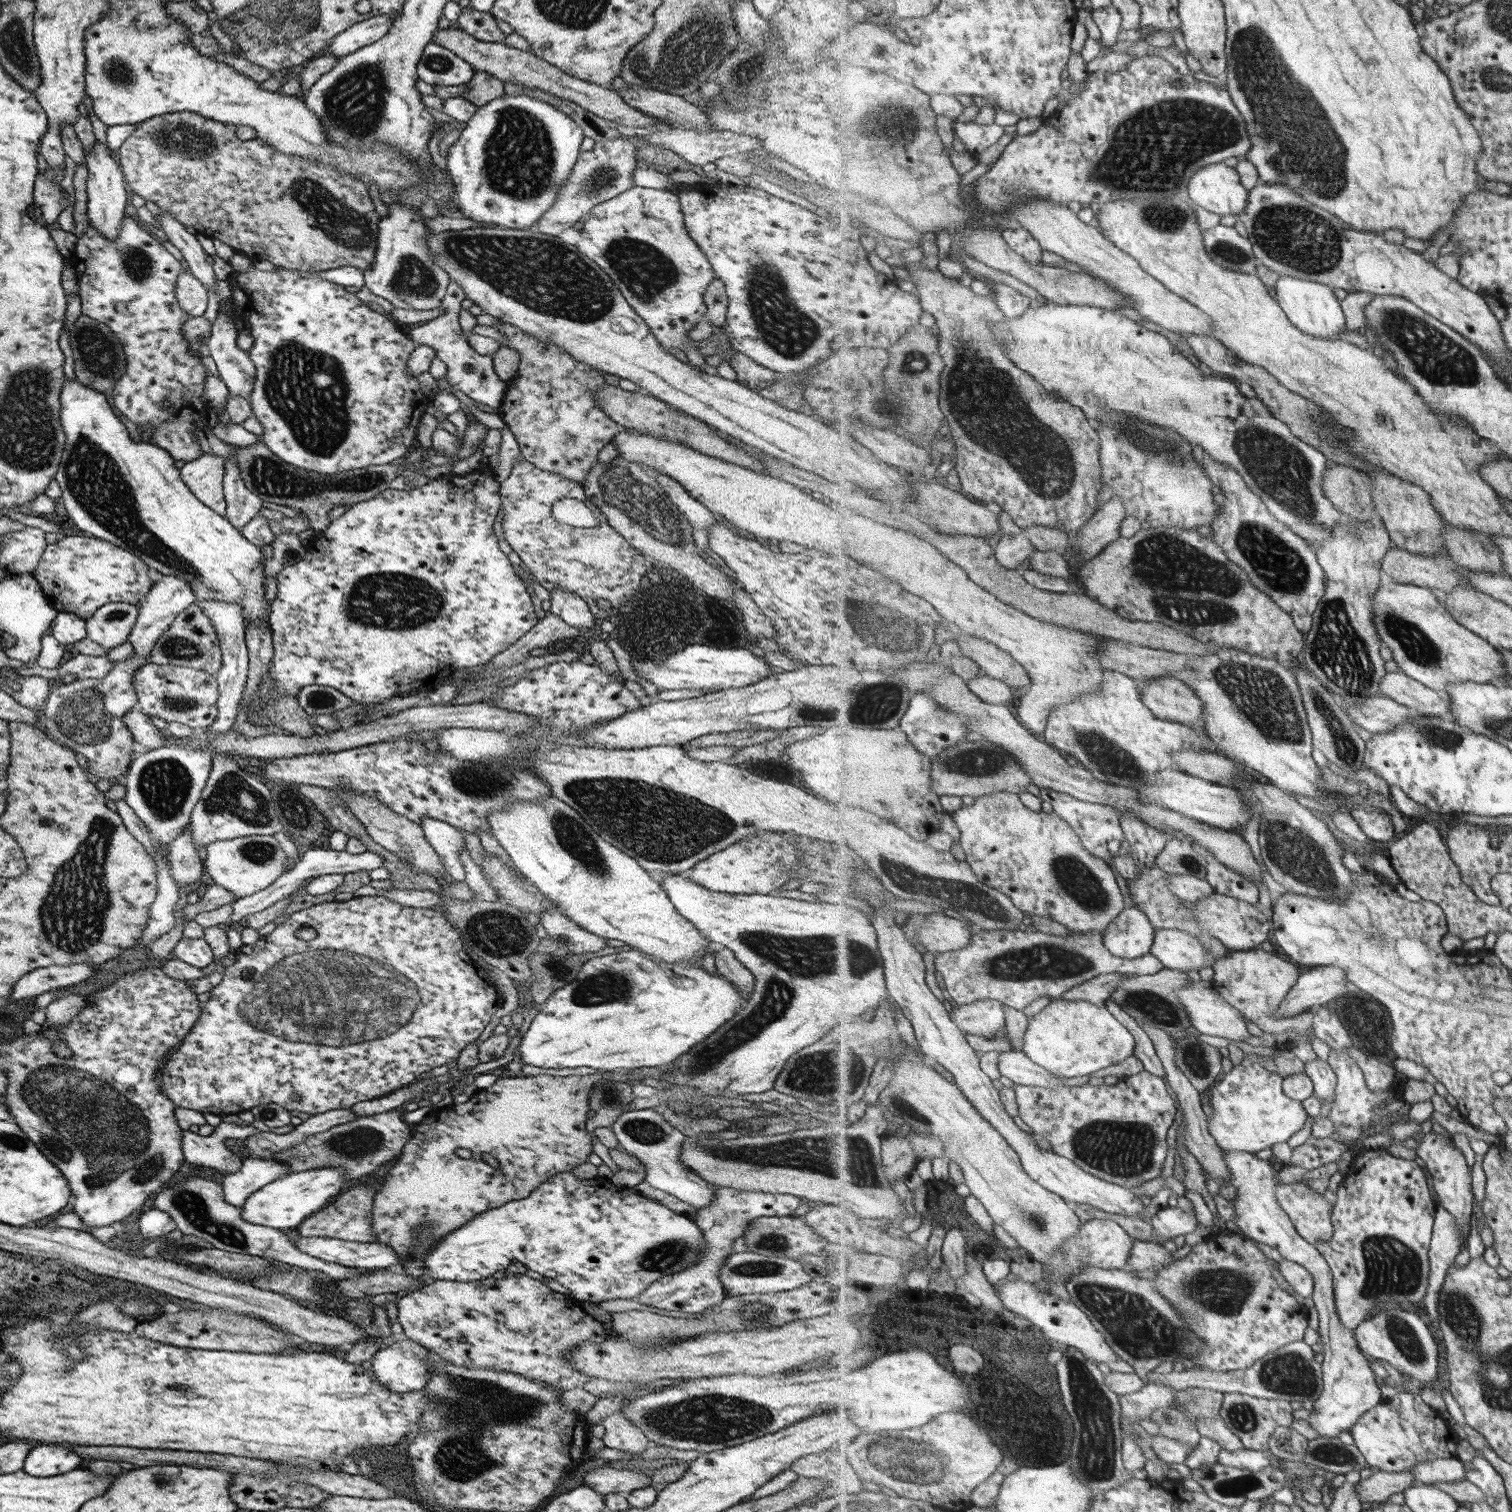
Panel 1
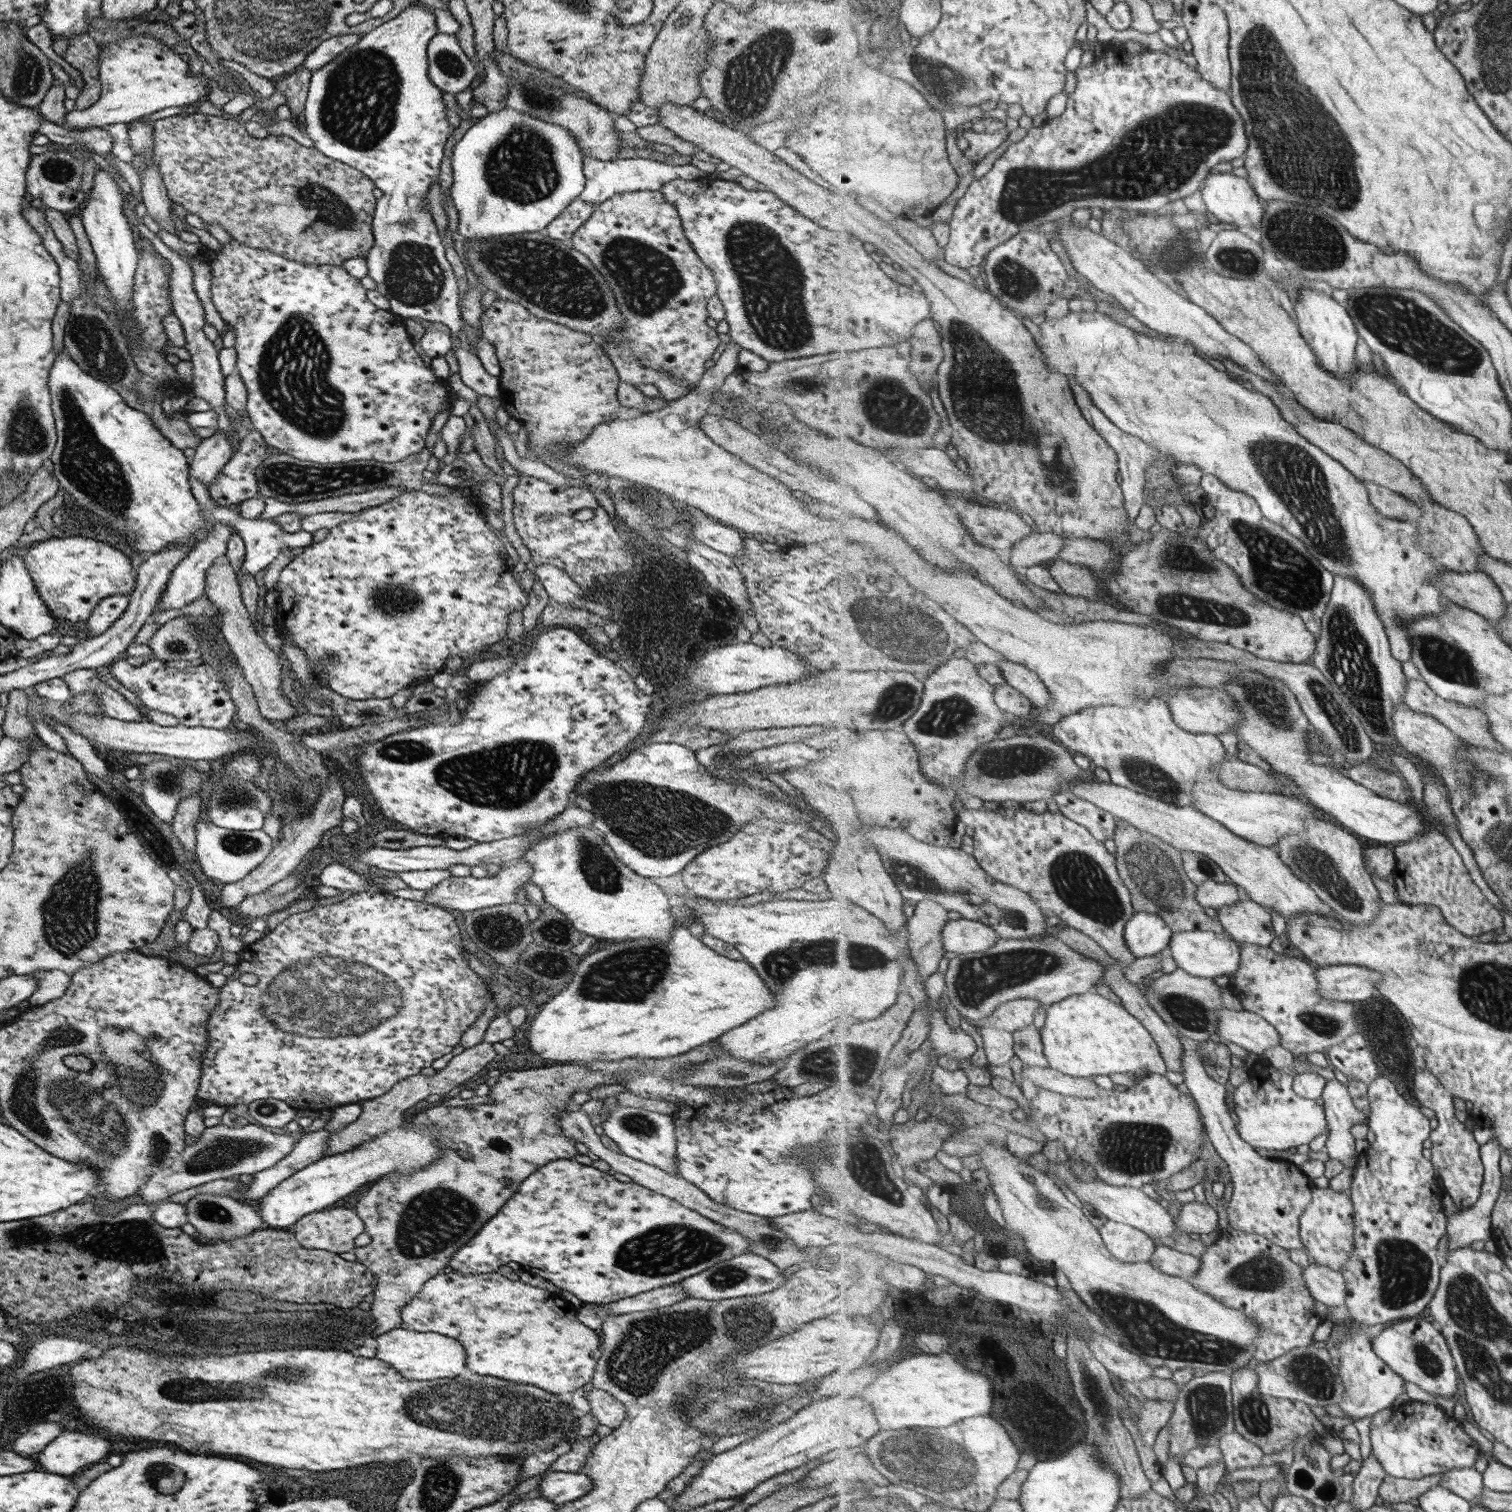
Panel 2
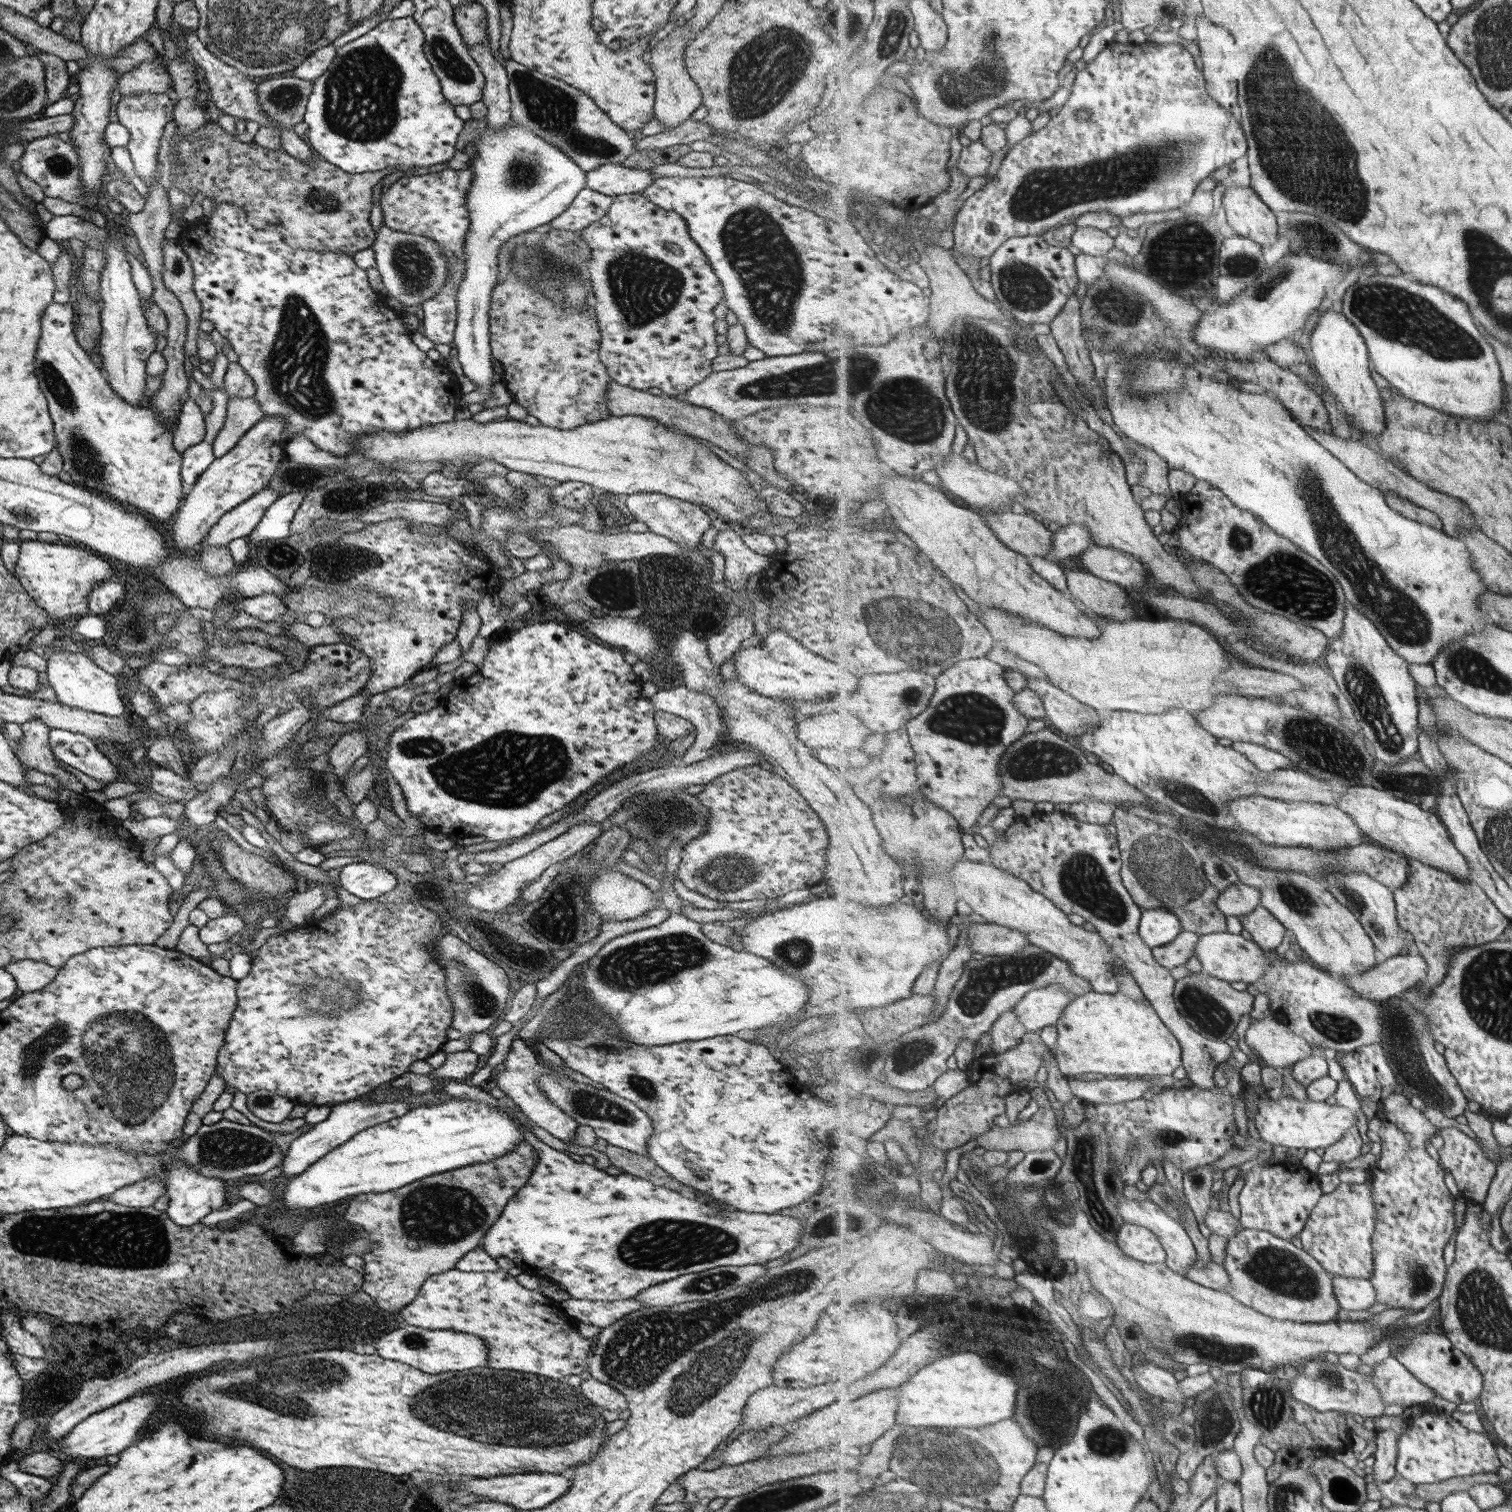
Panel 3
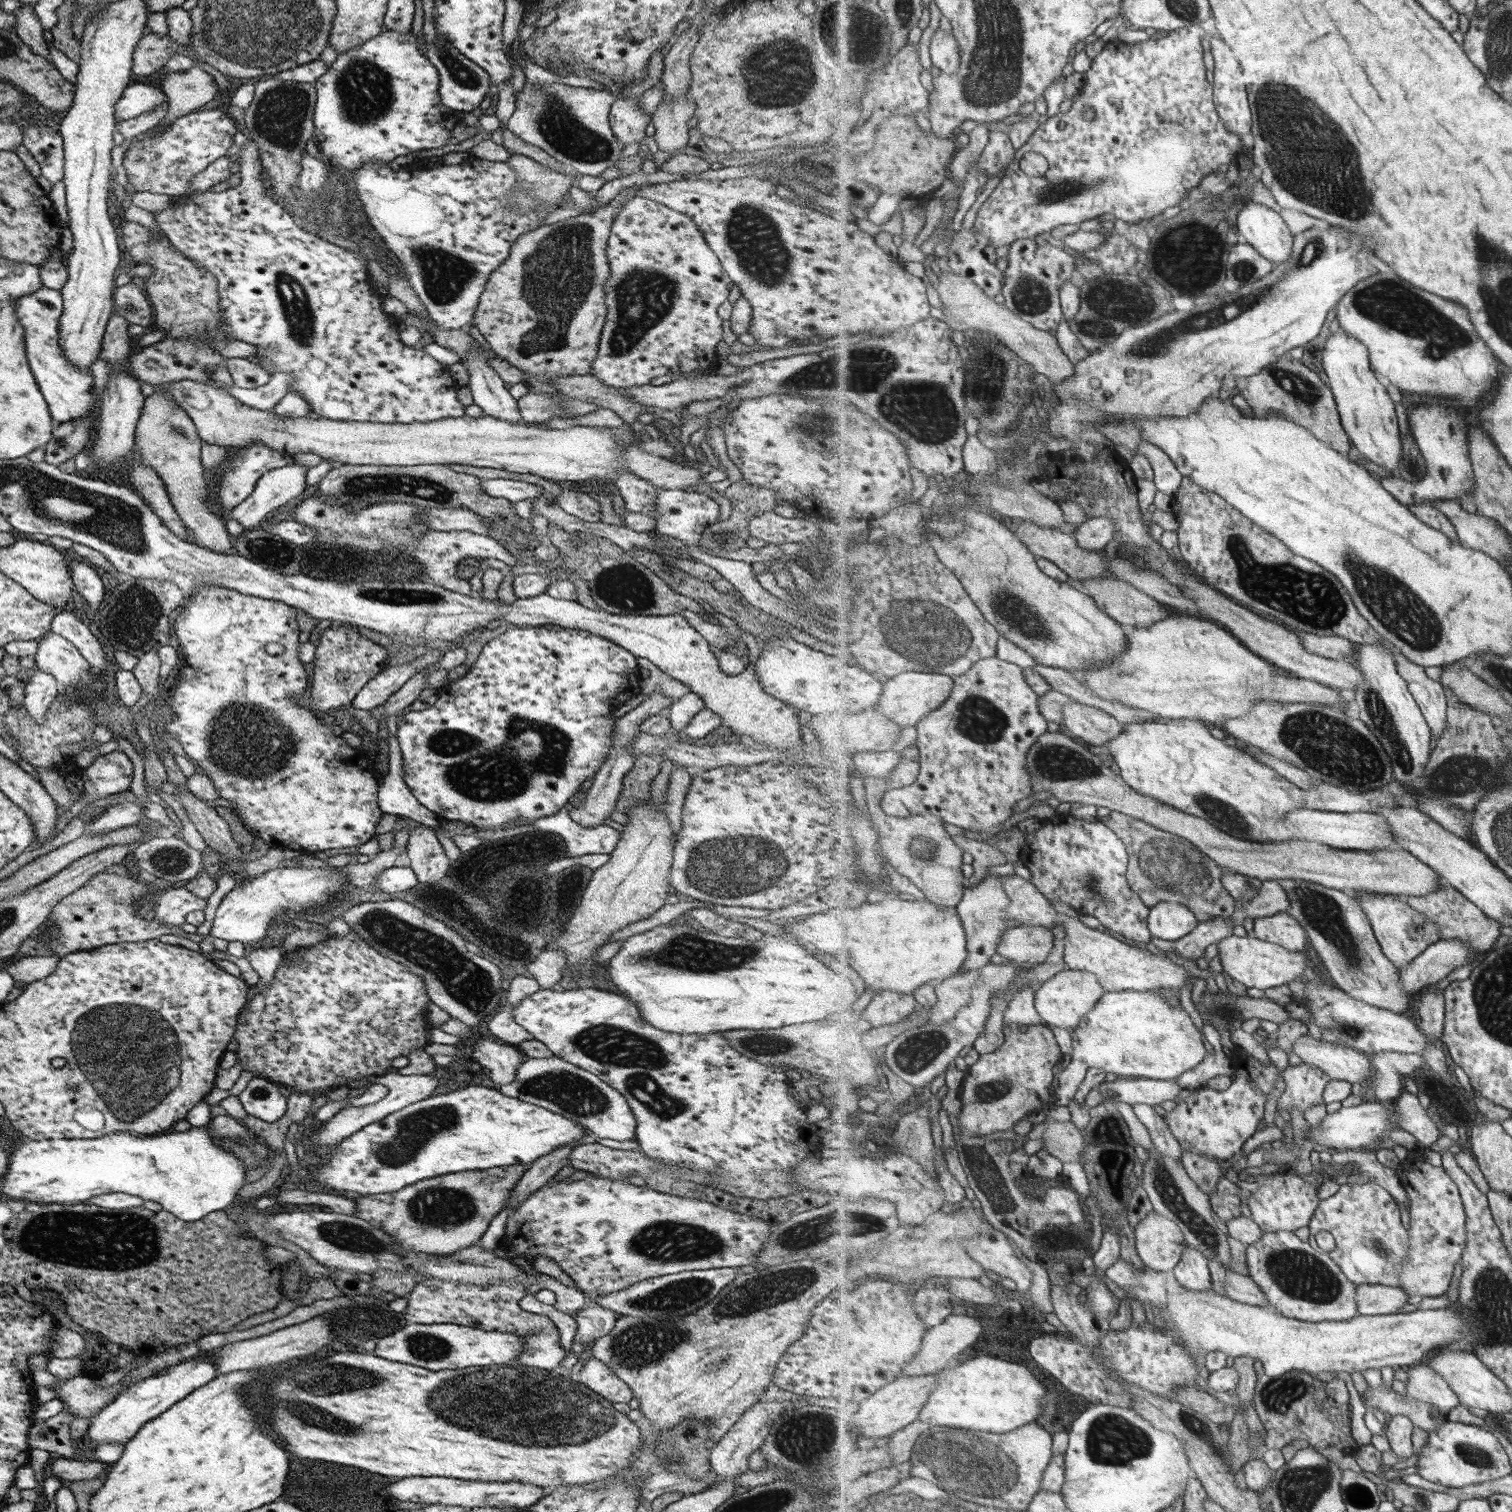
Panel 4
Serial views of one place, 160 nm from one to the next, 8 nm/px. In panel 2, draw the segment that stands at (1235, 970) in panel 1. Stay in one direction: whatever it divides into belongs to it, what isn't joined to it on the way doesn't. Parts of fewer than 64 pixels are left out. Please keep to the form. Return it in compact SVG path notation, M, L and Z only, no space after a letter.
M1243 942L1241 945L1241 969L1231 978L1231 990L1241 1002L1244 1010L1265 1017L1273 1028L1281 1034L1281 1047L1290 1051L1293 1056L1311 1054L1311 1052L1327 1053L1331 1047L1345 1043L1349 1037L1359 1033L1357 1026L1357 1008L1351 1002L1327 1000L1319 994L1317 966L1308 960L1289 957L1273 952L1270 947Z

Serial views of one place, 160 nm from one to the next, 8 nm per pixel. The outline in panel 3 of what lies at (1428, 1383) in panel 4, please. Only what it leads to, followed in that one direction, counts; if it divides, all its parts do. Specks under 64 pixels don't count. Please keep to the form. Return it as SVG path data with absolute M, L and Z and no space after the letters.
M1388 1357L1379 1365L1367 1370L1371 1380L1382 1392L1386 1404L1411 1406L1430 1404L1436 1392L1423 1384L1399 1359Z

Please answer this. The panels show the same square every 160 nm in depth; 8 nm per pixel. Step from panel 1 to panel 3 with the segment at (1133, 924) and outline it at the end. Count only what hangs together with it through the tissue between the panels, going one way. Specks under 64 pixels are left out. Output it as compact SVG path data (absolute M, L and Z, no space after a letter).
M1144 909L1140 933L1152 949L1173 942L1183 931L1181 919L1169 909Z

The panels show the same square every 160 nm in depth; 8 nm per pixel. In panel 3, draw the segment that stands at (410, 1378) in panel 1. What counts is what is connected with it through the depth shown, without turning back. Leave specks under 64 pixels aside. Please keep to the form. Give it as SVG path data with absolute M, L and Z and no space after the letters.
M403 1324L373 1342L377 1356L394 1360L417 1368L418 1371L433 1373L467 1370L486 1364L488 1348L486 1342L466 1332L449 1329L426 1329Z

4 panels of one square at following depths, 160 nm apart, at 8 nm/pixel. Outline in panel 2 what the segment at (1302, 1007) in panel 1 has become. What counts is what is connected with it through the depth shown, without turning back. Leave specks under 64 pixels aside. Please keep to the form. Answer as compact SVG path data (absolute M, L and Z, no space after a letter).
M1355 965L1317 967L1319 994L1327 1000L1360 1002L1373 998L1383 974Z

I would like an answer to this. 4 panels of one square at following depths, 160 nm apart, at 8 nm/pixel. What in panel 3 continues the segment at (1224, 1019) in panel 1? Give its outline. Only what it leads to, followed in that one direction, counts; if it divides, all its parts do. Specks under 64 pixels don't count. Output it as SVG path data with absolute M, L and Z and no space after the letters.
M1271 1015L1264 1019L1251 1019L1245 1042L1267 1064L1281 1070L1316 1053L1307 1040Z

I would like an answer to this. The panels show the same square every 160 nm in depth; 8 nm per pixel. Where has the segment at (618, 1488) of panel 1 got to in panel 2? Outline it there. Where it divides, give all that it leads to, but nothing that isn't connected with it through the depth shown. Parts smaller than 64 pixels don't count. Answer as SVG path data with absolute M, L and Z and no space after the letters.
M582 1471L549 1472L539 1480L539 1494L555 1505L563 1505L591 1490L591 1479Z

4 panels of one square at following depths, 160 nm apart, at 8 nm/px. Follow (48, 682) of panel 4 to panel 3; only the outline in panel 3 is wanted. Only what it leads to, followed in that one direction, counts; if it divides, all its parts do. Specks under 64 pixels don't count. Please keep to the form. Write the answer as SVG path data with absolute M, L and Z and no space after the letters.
M30 718L20 724L22 737L17 740L19 749L13 751L21 766L26 769L35 769L43 774L56 776L62 785L69 785L78 793L85 789L74 775L59 769L57 762L48 746L49 727L38 718Z

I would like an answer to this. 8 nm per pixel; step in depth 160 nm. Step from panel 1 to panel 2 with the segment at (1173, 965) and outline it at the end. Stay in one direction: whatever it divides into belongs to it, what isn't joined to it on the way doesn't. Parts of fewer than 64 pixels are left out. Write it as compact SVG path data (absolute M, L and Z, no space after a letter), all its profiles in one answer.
M1187 931L1174 933L1169 948L1171 956L1177 962L1179 969L1185 970L1191 976L1214 979L1226 976L1232 978L1241 969L1241 945L1226 932L1217 931Z

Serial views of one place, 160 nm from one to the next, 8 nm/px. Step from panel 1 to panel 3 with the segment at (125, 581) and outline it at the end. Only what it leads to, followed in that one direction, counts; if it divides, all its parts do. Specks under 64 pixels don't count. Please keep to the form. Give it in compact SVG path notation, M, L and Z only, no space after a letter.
M32 540L21 543L18 550L14 576L53 624L61 618L78 618L91 614L87 608L87 597L91 587L115 576L115 568L111 566L111 561L77 545L46 544Z

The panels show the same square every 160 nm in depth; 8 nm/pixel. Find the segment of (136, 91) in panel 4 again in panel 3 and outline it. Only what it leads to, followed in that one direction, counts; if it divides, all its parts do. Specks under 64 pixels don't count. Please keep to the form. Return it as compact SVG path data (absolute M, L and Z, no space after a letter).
M139 93L138 95L123 95L115 107L118 123L124 126L129 134L129 141L125 148L137 176L147 188L152 185L152 178L159 169L159 162L156 159L159 140L161 140L163 126L172 119L173 106L173 102L165 93Z

